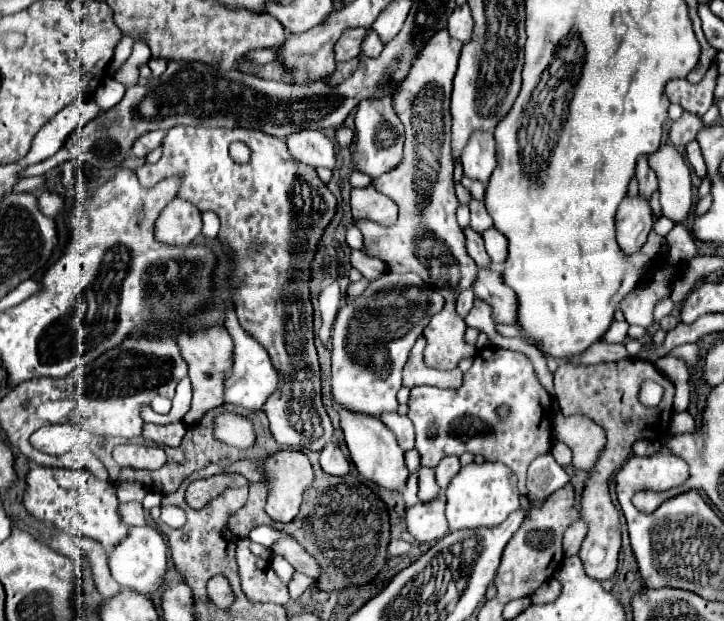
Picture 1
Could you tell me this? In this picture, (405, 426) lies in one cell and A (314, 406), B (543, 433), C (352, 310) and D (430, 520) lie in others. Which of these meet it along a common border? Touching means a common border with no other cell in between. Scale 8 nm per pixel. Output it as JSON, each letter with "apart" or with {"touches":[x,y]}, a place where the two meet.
{"A":"apart","B":{"touches":[414,429]},"C":{"touches":[387,412]},"D":"apart"}

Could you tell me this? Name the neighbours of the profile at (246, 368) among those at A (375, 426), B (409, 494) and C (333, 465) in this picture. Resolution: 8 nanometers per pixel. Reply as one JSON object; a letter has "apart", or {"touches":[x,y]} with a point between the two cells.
{"A":"apart","B":"apart","C":"apart"}

